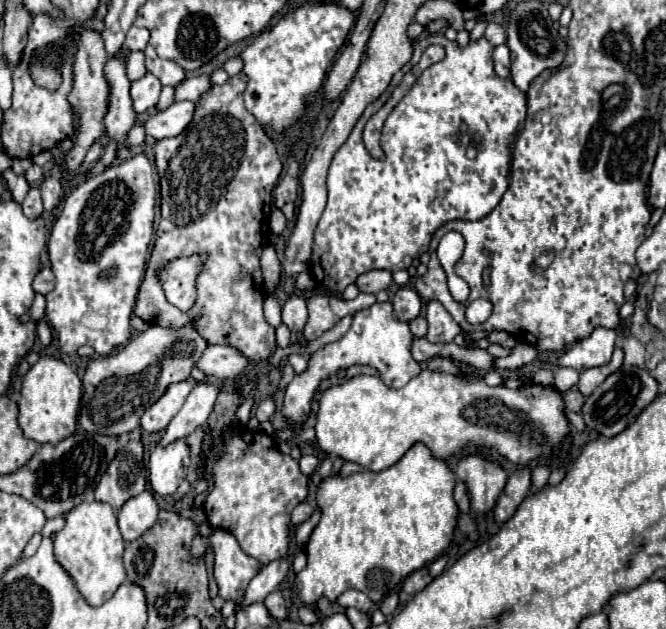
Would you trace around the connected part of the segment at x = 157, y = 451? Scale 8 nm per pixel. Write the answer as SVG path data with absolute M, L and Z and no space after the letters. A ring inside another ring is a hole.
M184 440L172 442L166 448L160 444L150 454L150 484L152 490L160 496L172 496L178 484L186 476L186 468L190 464L188 444Z

